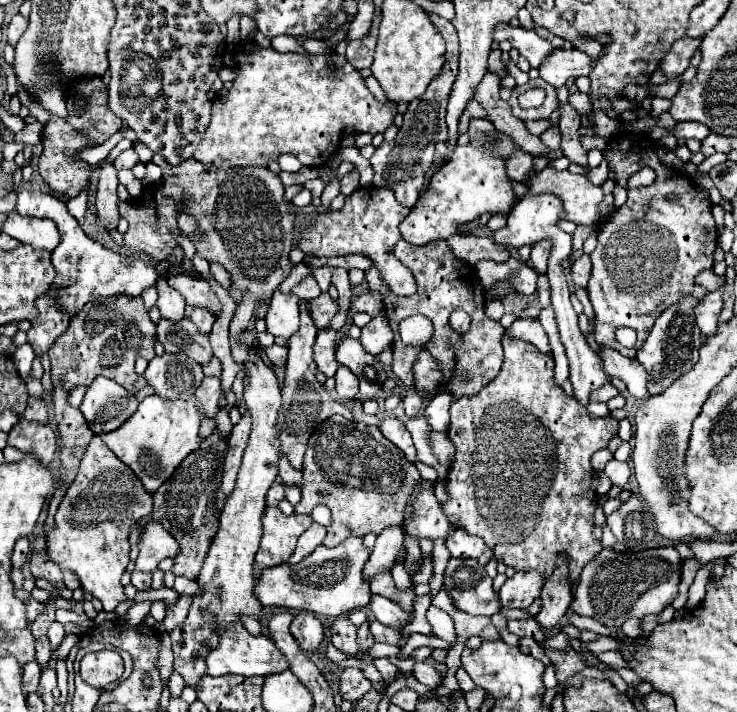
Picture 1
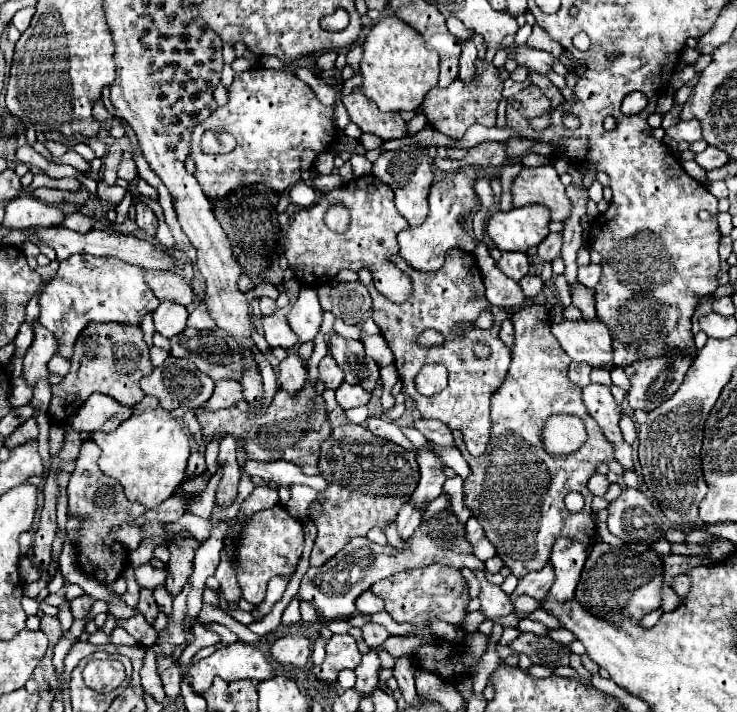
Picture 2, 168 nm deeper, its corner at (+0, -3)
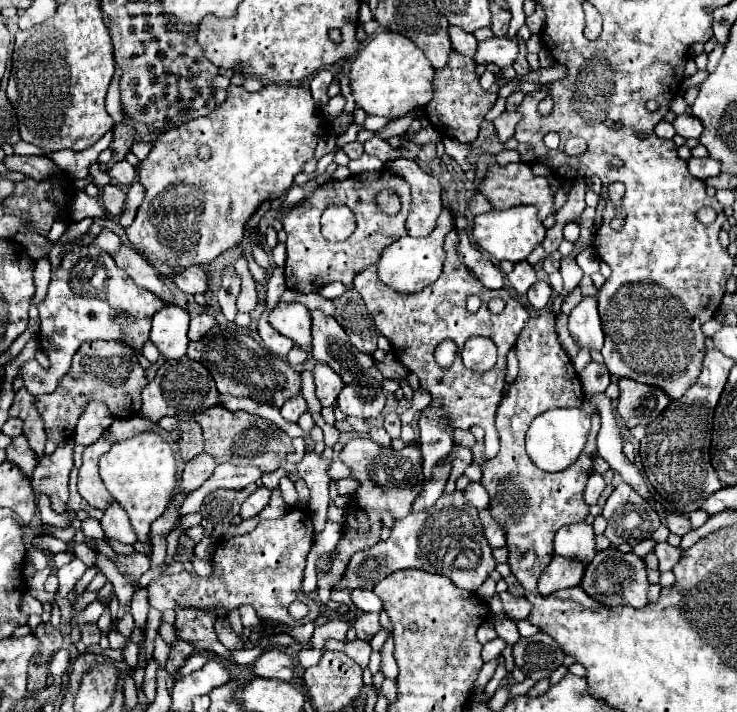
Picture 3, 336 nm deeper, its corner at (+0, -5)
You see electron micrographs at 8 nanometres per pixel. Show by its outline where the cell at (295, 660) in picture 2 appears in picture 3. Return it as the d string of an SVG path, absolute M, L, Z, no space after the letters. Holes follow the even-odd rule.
M269 648L255 660L253 670L261 678L279 678L279 680L287 680L289 682L295 676L297 662L287 650Z

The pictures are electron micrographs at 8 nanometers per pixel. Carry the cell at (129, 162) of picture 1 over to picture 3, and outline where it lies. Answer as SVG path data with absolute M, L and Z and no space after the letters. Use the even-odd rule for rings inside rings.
M117 162L117 164L113 164L109 170L107 170L107 174L111 176L111 178L117 178L119 180L119 184L123 184L123 186L129 186L129 184L133 184L135 182L135 168L129 164L129 162Z

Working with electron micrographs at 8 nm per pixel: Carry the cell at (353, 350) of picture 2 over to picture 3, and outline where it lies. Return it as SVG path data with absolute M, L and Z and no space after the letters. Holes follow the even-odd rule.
M319 310L311 312L313 316L313 344L311 354L317 362L329 364L345 384L351 384L357 376L369 374L375 366L373 356L359 352L347 332L335 322L335 318L325 316Z

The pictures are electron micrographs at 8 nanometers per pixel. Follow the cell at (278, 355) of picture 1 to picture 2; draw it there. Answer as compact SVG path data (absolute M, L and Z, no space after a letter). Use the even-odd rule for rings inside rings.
M289 352L289 356L279 364L279 380L281 388L289 394L297 394L297 390L305 384L307 370L295 352Z

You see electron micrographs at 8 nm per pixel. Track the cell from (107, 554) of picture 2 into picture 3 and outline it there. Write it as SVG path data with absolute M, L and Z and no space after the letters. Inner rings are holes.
M99 438L95 444L87 446L83 452L83 466L79 468L79 482L77 482L79 494L91 506L95 506L99 510L105 510L113 502L113 496L109 496L109 492L105 490L105 484L97 472L97 462L105 452L109 452L109 448L111 448L111 444L103 438Z

